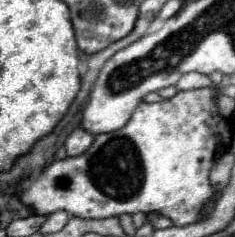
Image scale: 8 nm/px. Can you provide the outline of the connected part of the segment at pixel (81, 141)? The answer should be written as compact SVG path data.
M74 129L74 131L68 135L64 147L66 147L66 153L68 153L70 157L74 157L74 155L82 155L82 153L92 145L92 141L94 141L94 135L90 135L90 133L84 131L84 129Z

